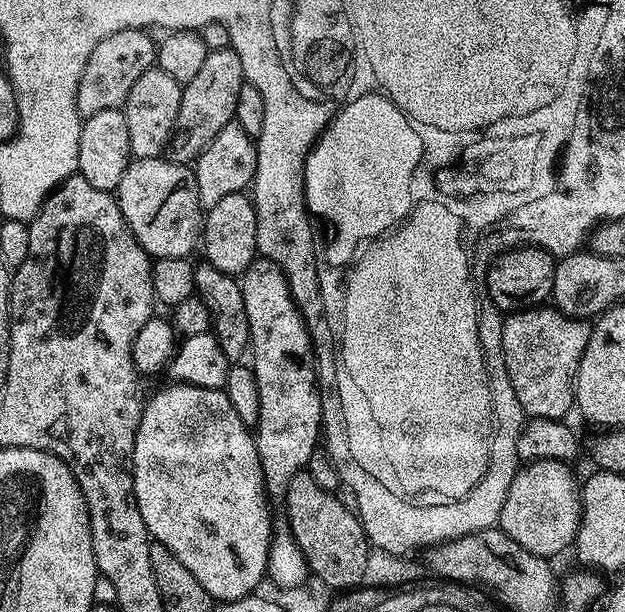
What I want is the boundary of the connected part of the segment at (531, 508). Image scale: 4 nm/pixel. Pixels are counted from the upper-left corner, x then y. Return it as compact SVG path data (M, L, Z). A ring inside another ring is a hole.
M559 461L526 463L515 473L507 501L503 501L498 528L523 549L536 555L554 557L560 551L574 546L581 524L581 493L579 479L573 476L574 468Z

